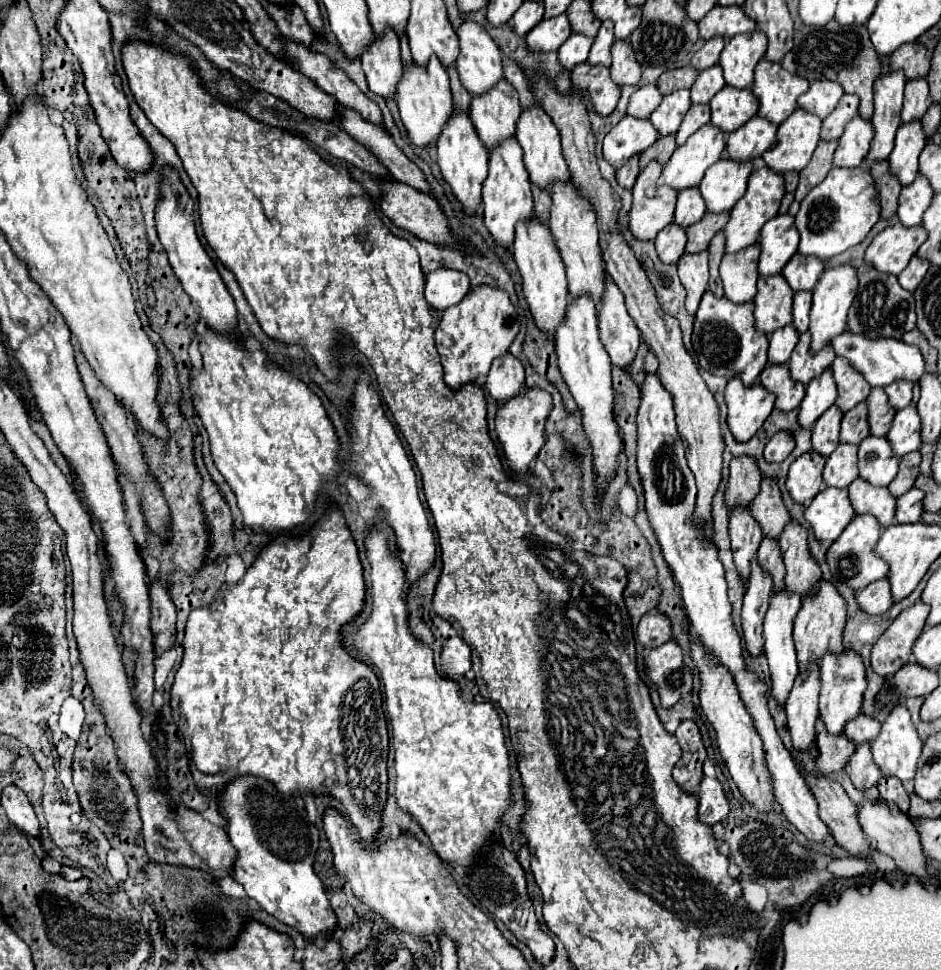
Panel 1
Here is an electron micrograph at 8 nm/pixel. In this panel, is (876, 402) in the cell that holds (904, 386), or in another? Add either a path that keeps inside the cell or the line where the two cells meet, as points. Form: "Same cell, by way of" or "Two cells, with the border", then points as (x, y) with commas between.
Two cells, with the border (884, 388), (884, 391), (887, 395), (887, 404), (895, 412)

